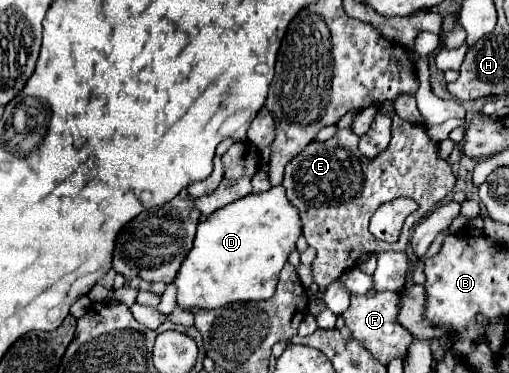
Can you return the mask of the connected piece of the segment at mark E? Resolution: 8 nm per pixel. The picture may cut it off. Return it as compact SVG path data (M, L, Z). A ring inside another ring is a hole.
M384 104L382 110L392 116L392 142L378 158L368 160L360 156L358 136L346 128L322 144L308 144L308 148L304 148L304 152L300 152L300 156L296 156L292 164L286 166L286 196L290 204L298 208L302 234L308 246L316 250L312 268L314 282L318 284L320 292L338 280L338 276L342 276L346 270L354 268L364 254L402 250L410 240L410 228L426 214L430 214L456 184L448 162L438 158L438 144L426 136L426 128L402 120L394 112L392 104ZM400 196L414 198L420 208L408 216L398 244L378 242L368 232L368 222L384 202Z

